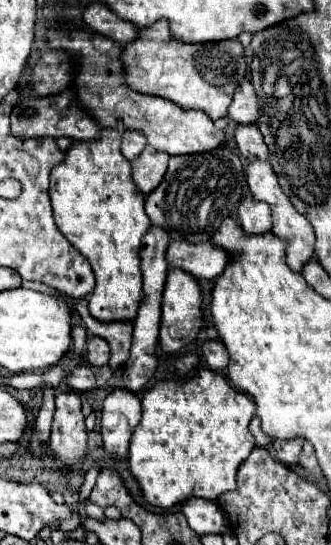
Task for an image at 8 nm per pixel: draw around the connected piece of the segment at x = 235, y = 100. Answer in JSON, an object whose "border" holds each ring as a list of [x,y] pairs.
{"border":[[[244,77],[232,97],[232,103],[228,107],[228,117],[236,123],[256,123],[258,109],[256,109],[256,93],[248,77]]]}

